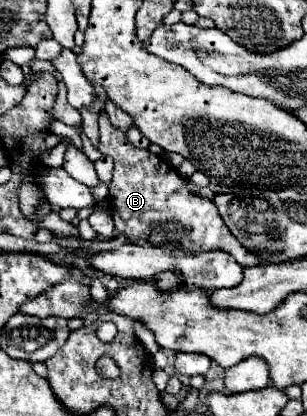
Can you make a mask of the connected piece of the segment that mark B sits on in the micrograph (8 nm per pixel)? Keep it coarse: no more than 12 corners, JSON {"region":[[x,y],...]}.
{"region":[[99,112],[115,238],[257,266],[217,206]]}

